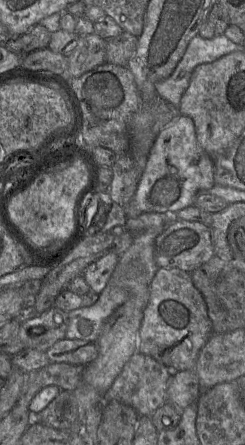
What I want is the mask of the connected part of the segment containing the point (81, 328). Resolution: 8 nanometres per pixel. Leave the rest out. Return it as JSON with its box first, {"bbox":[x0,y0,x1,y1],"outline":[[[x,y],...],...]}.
{"bbox":[65,278,128,343],"outline":[[[110,278],[93,305],[89,307],[82,306],[68,312],[65,339],[80,339],[96,343],[100,337],[104,322],[127,299],[128,292],[117,286]]]}

